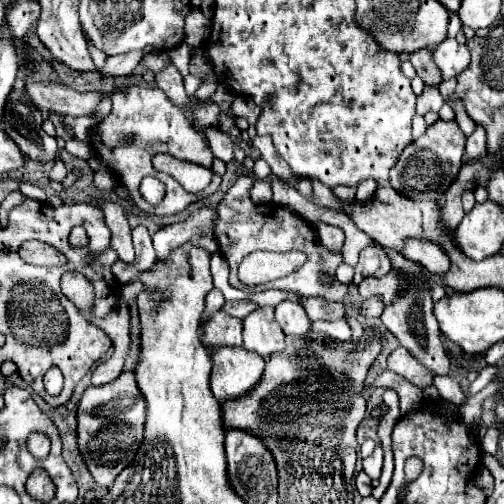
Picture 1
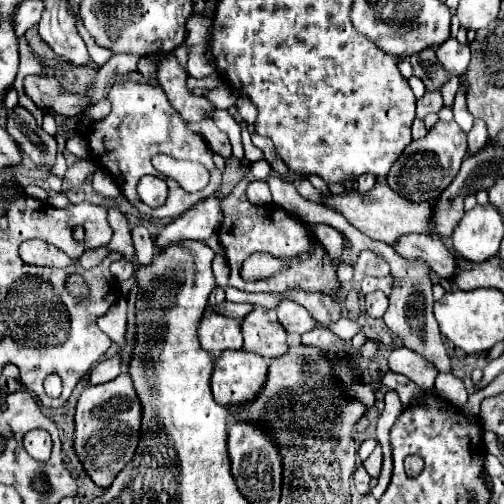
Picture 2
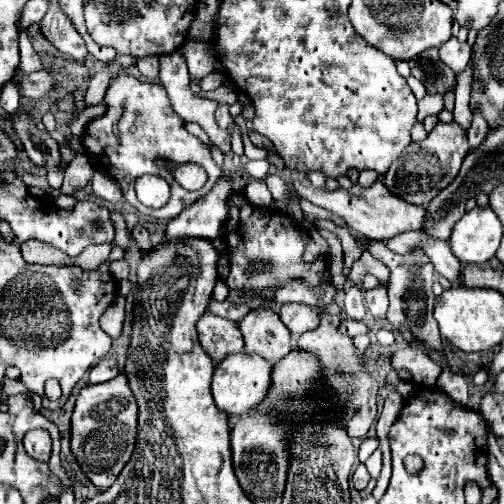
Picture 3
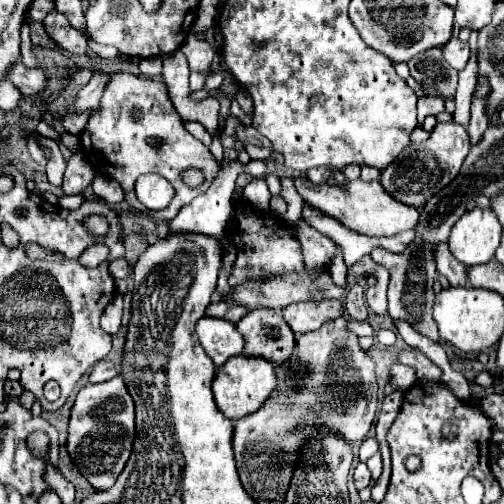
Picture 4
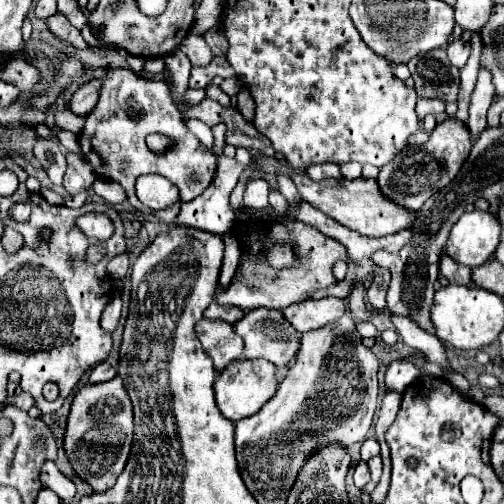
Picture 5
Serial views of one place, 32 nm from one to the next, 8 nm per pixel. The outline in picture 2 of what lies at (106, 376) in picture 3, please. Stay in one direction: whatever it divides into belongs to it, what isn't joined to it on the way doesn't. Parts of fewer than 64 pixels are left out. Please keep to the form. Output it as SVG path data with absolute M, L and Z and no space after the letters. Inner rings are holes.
M120 356L108 358L104 362L98 362L94 370L90 372L90 384L104 384L114 380L120 374Z

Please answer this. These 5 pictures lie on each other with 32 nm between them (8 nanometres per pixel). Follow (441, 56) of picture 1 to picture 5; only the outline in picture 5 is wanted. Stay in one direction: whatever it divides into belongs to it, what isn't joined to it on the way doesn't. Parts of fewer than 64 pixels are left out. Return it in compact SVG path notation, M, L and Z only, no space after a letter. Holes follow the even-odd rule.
M454 40L454 42L448 44L446 52L448 52L450 62L452 62L456 68L462 68L462 66L466 64L468 56L470 56L470 42L466 42L466 40Z

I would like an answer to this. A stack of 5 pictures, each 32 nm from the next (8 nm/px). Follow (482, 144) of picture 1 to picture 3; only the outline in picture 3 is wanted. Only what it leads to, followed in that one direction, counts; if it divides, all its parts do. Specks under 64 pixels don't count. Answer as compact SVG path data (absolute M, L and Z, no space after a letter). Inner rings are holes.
M478 108L474 110L474 118L472 118L472 124L468 128L468 142L472 148L480 146L486 138L486 132L488 132L488 122L484 120L484 116L480 116Z

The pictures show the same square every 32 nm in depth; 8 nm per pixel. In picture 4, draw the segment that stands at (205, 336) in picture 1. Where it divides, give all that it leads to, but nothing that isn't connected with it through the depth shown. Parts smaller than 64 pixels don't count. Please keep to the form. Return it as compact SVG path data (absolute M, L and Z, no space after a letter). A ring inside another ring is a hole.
M208 318L196 322L196 334L202 348L214 360L216 368L226 364L232 356L240 356L244 348L242 336L236 332L234 324L220 318Z

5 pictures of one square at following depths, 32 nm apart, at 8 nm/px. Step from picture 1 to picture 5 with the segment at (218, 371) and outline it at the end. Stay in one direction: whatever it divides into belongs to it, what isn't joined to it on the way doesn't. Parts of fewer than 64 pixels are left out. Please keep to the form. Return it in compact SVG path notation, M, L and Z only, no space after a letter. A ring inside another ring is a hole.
M240 360L236 364L230 364L216 380L216 384L214 384L216 404L228 420L238 422L242 418L256 414L276 394L278 384L280 382L276 376L276 366L272 362L268 362L268 360Z

